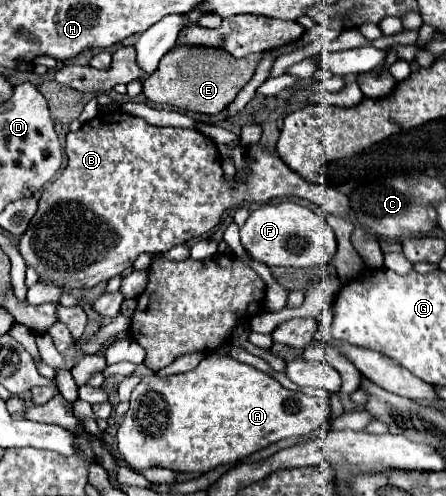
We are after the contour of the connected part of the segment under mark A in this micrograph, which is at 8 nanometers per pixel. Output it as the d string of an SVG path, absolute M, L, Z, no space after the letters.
M213 353L207 355L193 371L171 377L143 377L131 393L131 407L117 431L119 453L133 469L167 467L181 473L207 473L217 465L237 463L281 439L307 435L323 427L329 421L331 411L333 409L327 399L289 391L271 375L227 355Z

